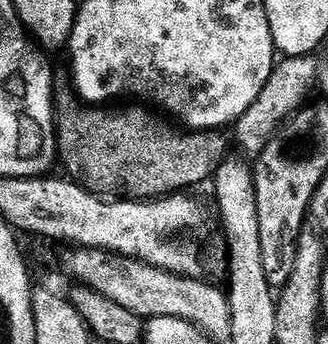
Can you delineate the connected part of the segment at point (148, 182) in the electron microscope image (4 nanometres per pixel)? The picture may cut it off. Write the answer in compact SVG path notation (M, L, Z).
M72 84L56 86L55 128L59 165L89 192L105 199L155 201L182 191L193 191L208 177L210 180L226 161L228 153L225 152L229 145L225 142L224 132L182 131L148 108L129 108L133 109L112 113L109 107L90 107L77 96Z

